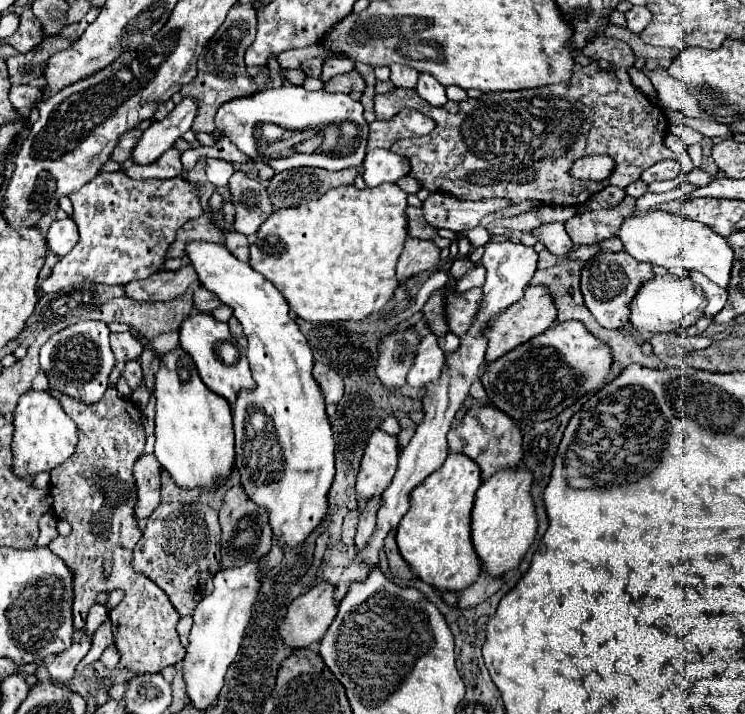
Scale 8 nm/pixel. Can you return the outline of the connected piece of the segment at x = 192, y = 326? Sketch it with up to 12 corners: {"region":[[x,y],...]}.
{"region":[[210,313],[182,321],[202,383],[234,403],[254,387],[246,351]]}

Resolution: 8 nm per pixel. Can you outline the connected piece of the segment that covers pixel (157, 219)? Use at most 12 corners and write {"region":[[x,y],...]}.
{"region":[[102,171],[72,193],[80,241],[40,285],[126,285],[206,213],[182,175]]}

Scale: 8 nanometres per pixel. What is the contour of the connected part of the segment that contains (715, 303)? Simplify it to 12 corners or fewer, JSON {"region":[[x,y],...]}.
{"region":[[698,271],[690,279],[708,299],[706,317],[714,317],[728,301],[728,291]]}

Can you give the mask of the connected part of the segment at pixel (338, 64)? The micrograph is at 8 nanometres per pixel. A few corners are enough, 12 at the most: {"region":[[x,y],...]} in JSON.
{"region":[[331,58],[323,64],[321,79],[353,70],[351,60]]}

